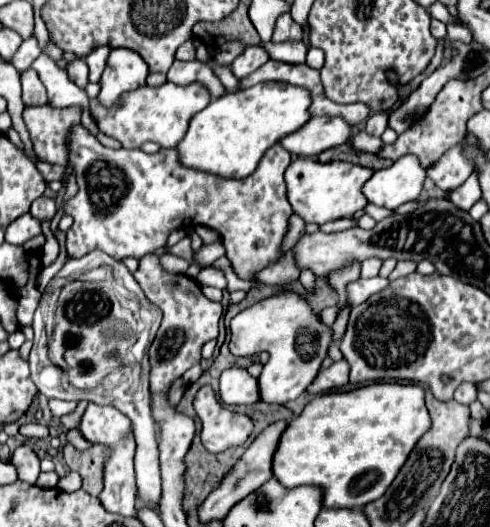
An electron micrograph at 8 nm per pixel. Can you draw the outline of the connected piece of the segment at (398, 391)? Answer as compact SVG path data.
M375 383L345 393L317 395L281 433L279 445L273 453L271 471L287 489L301 485L319 487L323 491L323 507L357 509L379 499L387 491L399 467L407 461L407 455L419 441L419 435L423 435L429 425L429 411L423 403L423 387L419 385Z

